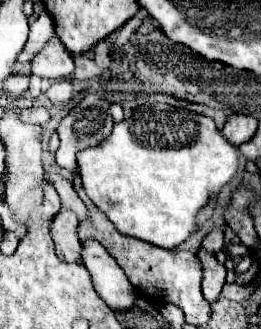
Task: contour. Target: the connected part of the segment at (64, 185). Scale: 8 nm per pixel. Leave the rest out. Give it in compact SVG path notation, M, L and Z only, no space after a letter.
M45 169L45 180L49 183L53 183L53 187L57 189L59 197L61 197L61 205L63 209L71 209L77 213L79 221L83 221L83 217L87 217L87 207L85 203L77 197L77 191L71 183L71 179L65 179L60 174L53 173L51 169Z

